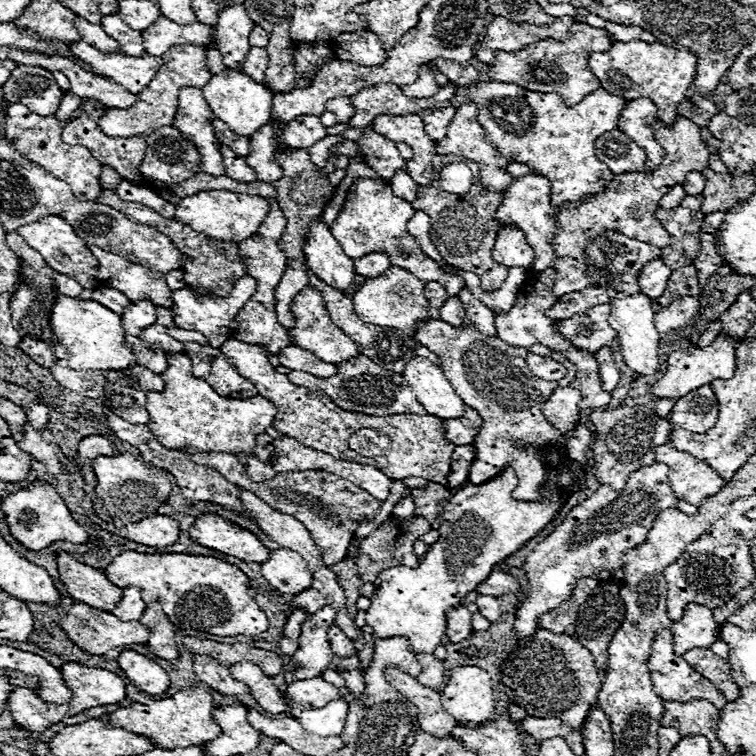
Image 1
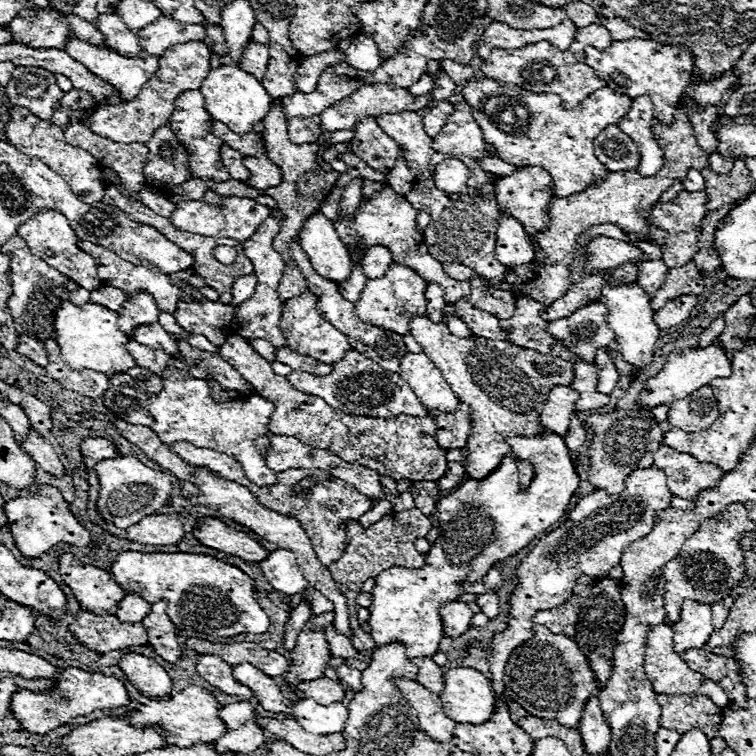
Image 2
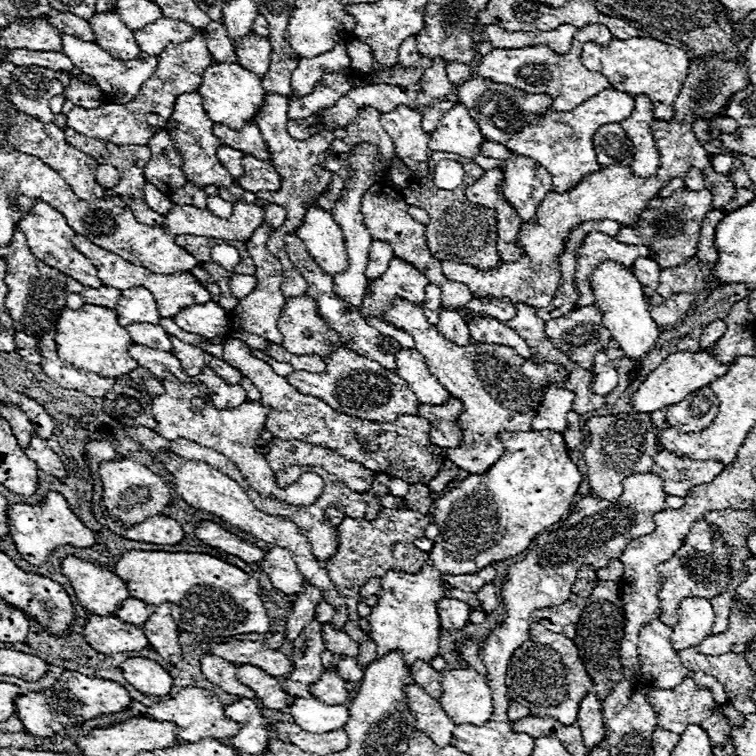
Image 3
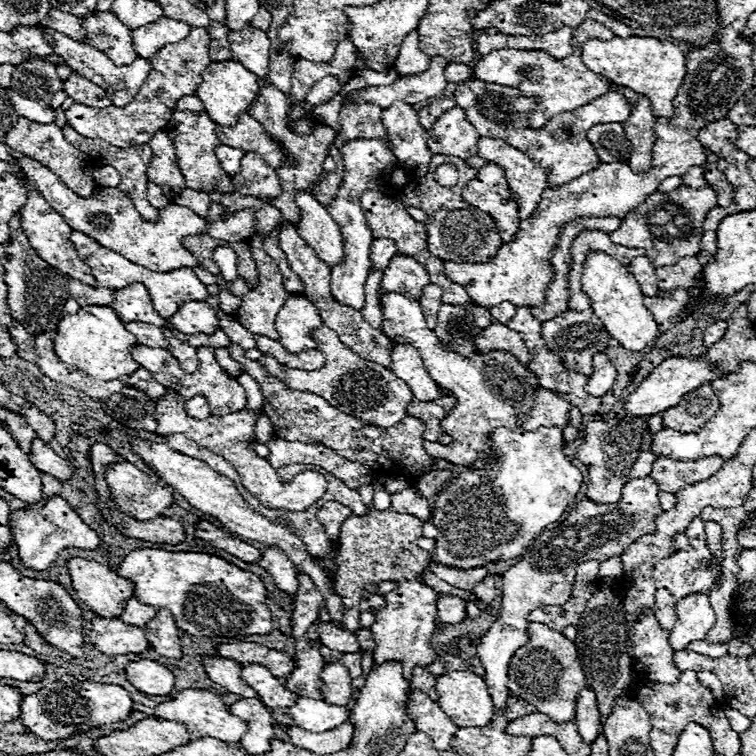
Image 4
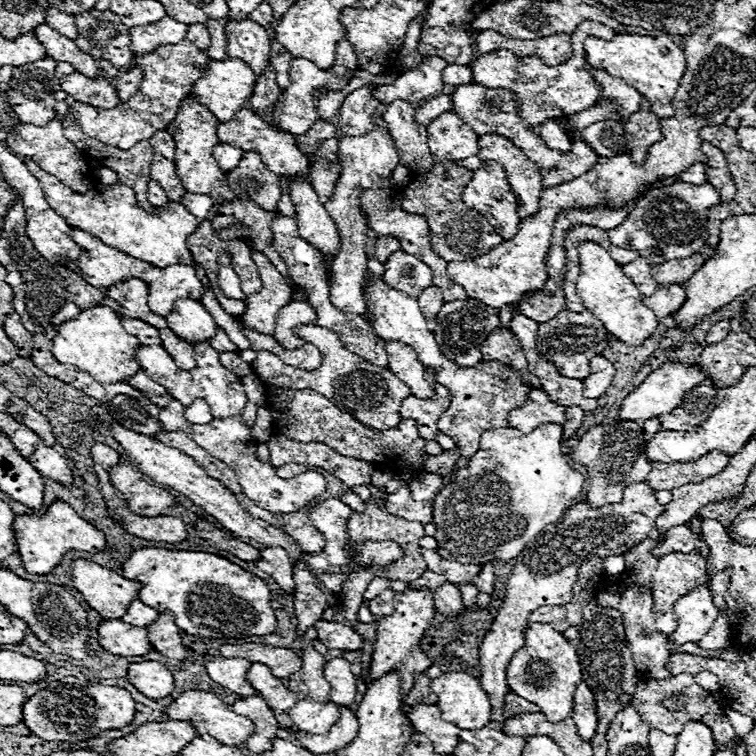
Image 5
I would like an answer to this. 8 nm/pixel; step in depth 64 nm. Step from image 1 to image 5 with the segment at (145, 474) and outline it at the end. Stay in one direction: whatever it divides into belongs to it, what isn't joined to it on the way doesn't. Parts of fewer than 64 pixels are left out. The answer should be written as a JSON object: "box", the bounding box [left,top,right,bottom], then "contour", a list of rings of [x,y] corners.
{"box":[110,464,176,516],"contour":[[[120,464],[110,470],[112,484],[124,494],[132,512],[140,516],[160,516],[166,508],[176,506],[176,498],[160,486],[144,480],[132,464]]]}

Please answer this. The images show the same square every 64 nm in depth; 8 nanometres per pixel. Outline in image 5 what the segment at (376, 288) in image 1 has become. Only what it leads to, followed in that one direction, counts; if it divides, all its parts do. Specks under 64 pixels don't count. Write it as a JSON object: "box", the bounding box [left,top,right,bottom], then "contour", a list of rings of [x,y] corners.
{"box":[384,250,434,298],"contour":[[[402,250],[388,256],[388,262],[384,264],[384,282],[414,298],[418,298],[428,286],[434,286],[432,270],[416,256]]]}

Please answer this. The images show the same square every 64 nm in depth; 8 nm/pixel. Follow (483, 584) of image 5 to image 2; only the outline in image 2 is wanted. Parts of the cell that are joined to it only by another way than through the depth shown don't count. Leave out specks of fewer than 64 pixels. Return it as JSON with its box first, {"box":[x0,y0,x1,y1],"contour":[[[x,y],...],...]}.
{"box":[476,592,500,618],"contour":[[[486,592],[486,594],[480,594],[476,598],[476,604],[482,608],[482,612],[488,616],[488,618],[496,618],[500,608],[498,608],[498,596],[496,592]]]}

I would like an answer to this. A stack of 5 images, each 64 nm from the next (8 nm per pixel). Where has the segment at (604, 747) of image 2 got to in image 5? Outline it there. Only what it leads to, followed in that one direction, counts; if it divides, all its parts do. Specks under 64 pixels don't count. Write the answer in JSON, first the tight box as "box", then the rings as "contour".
{"box":[572,682,598,740],"contour":[[[580,682],[580,686],[576,686],[576,694],[574,694],[574,708],[572,708],[572,720],[578,728],[580,738],[584,740],[592,740],[592,736],[596,734],[596,726],[598,726],[598,716],[596,716],[596,706],[594,706],[594,696],[590,692],[590,688]]]}

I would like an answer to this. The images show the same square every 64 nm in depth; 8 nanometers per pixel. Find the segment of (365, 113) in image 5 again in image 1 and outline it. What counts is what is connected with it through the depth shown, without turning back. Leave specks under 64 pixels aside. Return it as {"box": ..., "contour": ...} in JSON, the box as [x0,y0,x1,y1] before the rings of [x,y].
{"box":[356,126,406,182],"contour":[[[372,126],[362,128],[364,136],[360,140],[356,140],[356,144],[360,146],[360,152],[364,154],[364,162],[378,172],[386,182],[390,182],[390,178],[396,174],[396,170],[406,166],[406,160],[400,156],[396,144],[388,138],[384,138],[382,134],[376,134],[376,130]]]}

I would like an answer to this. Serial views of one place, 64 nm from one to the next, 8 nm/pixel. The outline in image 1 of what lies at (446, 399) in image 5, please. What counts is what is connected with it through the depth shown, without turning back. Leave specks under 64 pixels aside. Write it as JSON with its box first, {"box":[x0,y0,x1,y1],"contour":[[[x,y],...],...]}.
{"box":[442,406,482,446],"contour":[[[466,406],[460,418],[444,418],[442,422],[444,422],[446,438],[456,446],[464,446],[474,442],[478,428],[482,424],[482,418],[470,406]]]}

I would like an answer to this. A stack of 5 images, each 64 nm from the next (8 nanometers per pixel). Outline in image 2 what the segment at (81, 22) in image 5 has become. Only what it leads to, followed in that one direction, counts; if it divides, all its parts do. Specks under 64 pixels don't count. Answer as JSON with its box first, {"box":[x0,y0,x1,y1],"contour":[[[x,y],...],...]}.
{"box":[94,14,142,58],"contour":[[[100,14],[96,18],[94,26],[104,34],[106,48],[110,48],[110,50],[114,50],[126,58],[134,58],[142,52],[136,34],[132,36],[132,30],[128,30],[128,26],[120,20],[120,16]]]}

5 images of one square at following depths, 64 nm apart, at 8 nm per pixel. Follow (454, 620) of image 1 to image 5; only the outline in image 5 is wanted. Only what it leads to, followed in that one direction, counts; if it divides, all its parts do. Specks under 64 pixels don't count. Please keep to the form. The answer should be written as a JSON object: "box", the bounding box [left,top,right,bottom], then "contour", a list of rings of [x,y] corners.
{"box":[434,582,464,616],"contour":[[[444,582],[434,590],[434,606],[440,614],[450,616],[450,614],[460,614],[464,610],[464,602],[460,596],[458,586],[452,586],[452,582]]]}

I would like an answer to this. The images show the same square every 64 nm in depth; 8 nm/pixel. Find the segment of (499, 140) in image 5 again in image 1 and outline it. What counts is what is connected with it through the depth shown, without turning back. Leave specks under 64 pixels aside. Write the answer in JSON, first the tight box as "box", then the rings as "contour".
{"box":[496,170,558,272],"contour":[[[534,170],[530,174],[524,174],[524,176],[518,176],[514,178],[514,182],[502,190],[502,202],[498,206],[498,212],[496,212],[496,218],[500,220],[500,224],[516,224],[528,244],[536,250],[536,258],[534,258],[534,268],[540,272],[548,266],[554,264],[554,252],[552,252],[552,236],[554,232],[558,230],[558,224],[556,224],[556,218],[554,218],[554,210],[552,210],[552,204],[550,204],[550,180],[536,174]]]}

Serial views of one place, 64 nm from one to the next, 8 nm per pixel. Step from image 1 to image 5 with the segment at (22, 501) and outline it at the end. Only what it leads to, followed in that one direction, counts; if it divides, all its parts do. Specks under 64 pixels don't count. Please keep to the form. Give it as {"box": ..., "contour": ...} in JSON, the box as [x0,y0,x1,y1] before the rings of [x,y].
{"box":[14,500,106,574],"contour":[[[56,500],[48,506],[44,516],[16,516],[14,520],[14,536],[18,544],[20,558],[24,562],[26,572],[30,574],[50,574],[70,550],[84,550],[84,552],[100,552],[106,548],[104,534],[86,522],[80,514],[76,514],[66,502]]]}

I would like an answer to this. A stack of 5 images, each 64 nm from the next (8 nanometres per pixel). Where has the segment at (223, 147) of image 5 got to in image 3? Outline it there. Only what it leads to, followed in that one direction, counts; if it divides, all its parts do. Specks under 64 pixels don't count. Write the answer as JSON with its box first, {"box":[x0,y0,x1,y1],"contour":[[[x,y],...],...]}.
{"box":[218,146,244,178],"contour":[[[220,146],[218,158],[220,158],[220,164],[232,174],[232,178],[244,176],[244,168],[242,168],[242,164],[240,164],[240,160],[244,158],[244,152],[234,150],[234,148],[230,148],[230,146]]]}

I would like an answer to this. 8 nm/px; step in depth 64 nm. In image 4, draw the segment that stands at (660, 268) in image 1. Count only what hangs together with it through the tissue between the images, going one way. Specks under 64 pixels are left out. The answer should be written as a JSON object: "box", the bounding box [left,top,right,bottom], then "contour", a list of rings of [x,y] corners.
{"box":[628,256,658,296],"contour":[[[646,256],[634,258],[628,264],[628,272],[632,272],[636,276],[636,280],[640,282],[642,294],[644,296],[656,296],[658,294],[658,284],[656,284],[656,274],[654,274],[654,266],[650,264],[650,260]]]}

